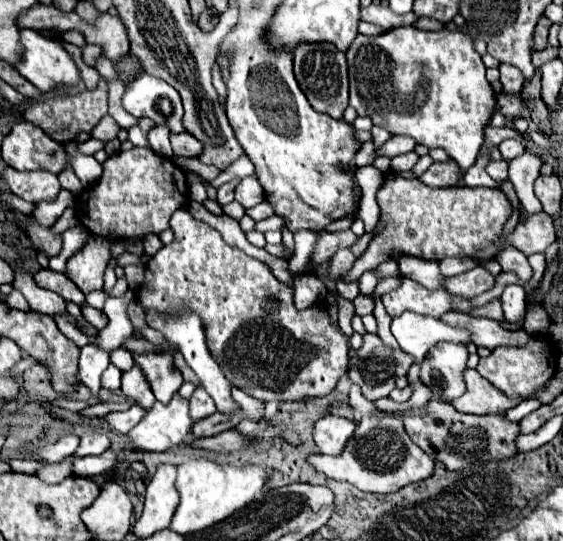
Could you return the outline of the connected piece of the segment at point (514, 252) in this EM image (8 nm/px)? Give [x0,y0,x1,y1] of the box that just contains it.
[496,245,532,281]

